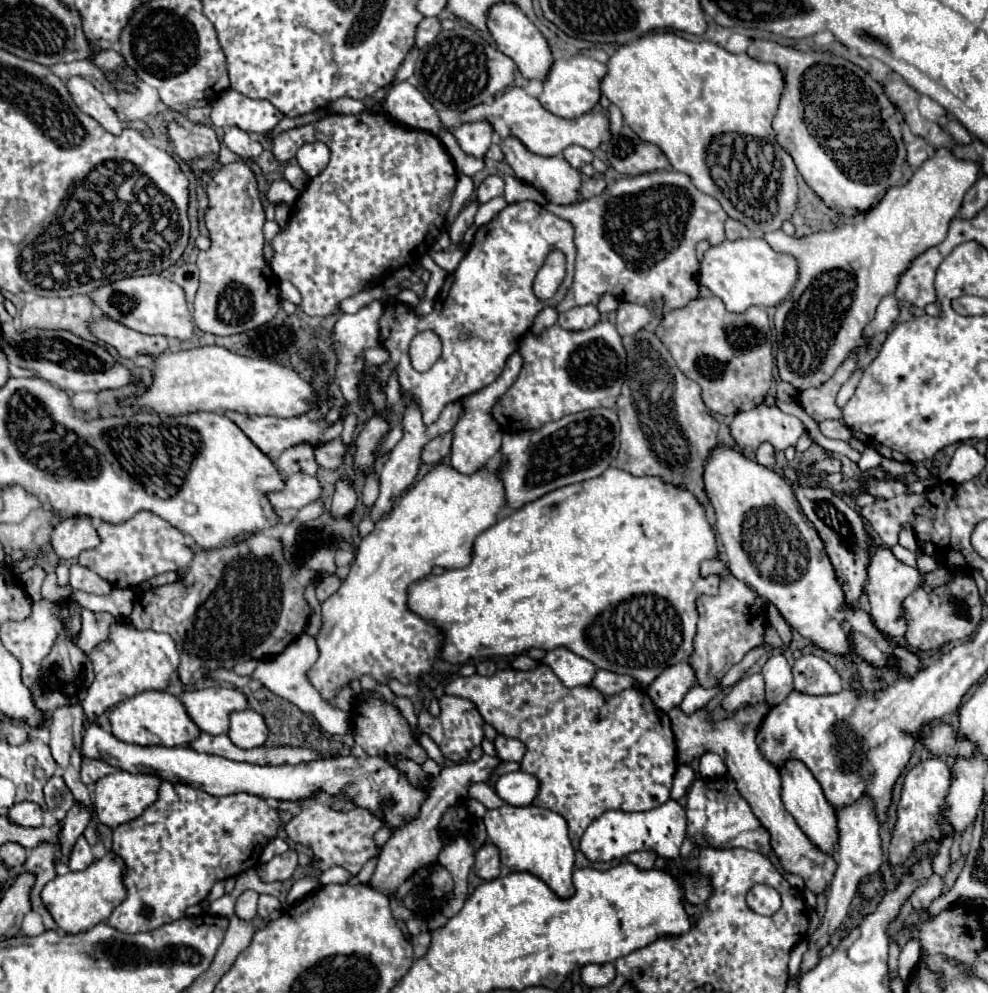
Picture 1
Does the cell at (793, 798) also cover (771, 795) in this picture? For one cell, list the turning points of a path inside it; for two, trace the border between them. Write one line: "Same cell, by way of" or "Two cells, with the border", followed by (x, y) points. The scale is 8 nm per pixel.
Two cells, with the border (777, 767), (781, 778), (782, 800), (786, 810), (792, 814), (798, 826), (820, 850), (835, 855)

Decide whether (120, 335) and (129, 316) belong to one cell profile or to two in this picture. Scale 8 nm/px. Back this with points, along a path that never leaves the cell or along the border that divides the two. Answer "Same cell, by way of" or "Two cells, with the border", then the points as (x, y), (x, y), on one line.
Two cells, with the border (96, 316), (105, 316), (114, 322), (119, 322), (121, 325), (126, 326), (126, 328), (141, 332), (142, 334), (167, 336), (171, 341)

